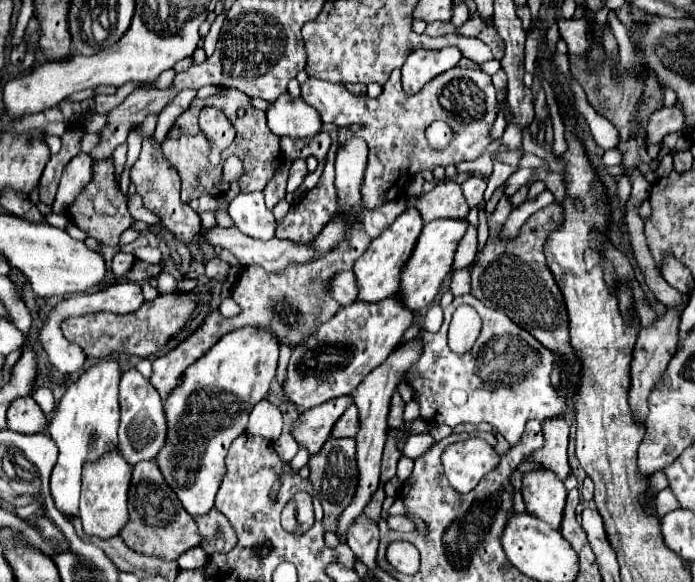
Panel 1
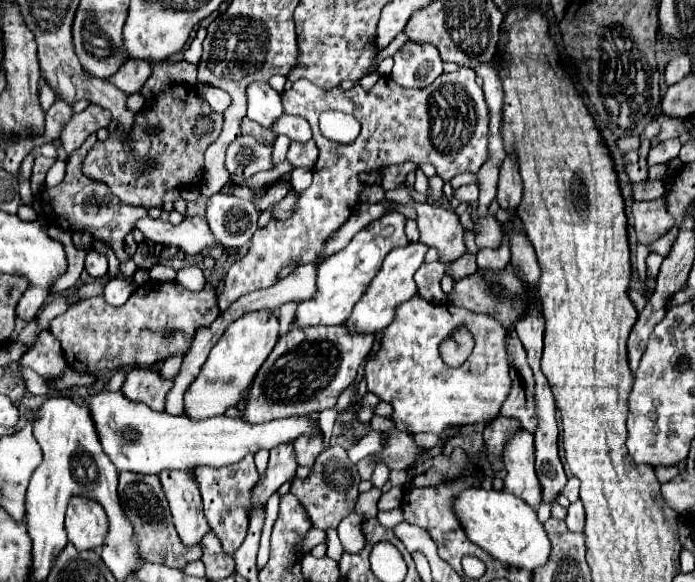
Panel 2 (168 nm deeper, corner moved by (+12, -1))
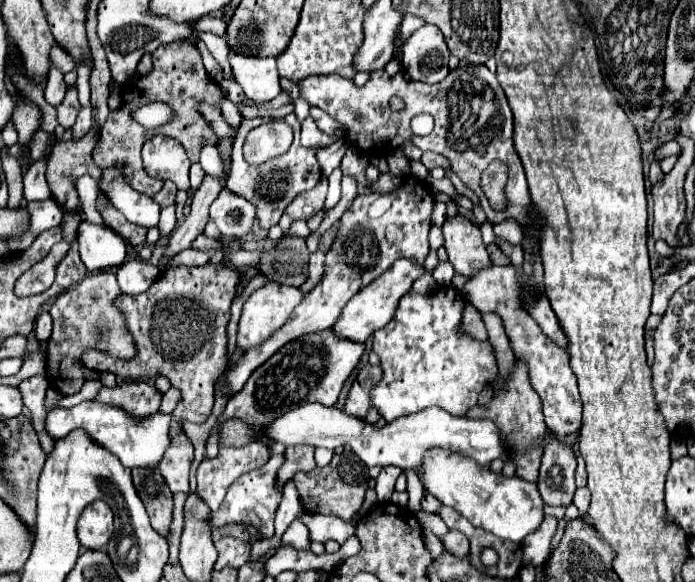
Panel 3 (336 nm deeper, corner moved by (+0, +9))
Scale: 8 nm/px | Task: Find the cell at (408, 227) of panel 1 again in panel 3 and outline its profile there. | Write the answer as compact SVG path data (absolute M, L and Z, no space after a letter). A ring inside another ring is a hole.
M408 175L402 179L400 187L388 195L364 195L356 197L348 211L340 217L338 233L332 241L332 247L326 253L324 261L324 275L318 285L314 285L300 305L292 311L292 317L278 329L270 339L266 339L258 347L246 349L234 365L228 365L222 391L230 399L234 397L248 377L264 363L268 361L278 349L282 349L286 343L300 339L308 333L320 333L328 327L332 327L332 321L336 321L336 315L340 315L340 309L368 283L372 283L376 277L380 277L384 271L388 271L396 259L406 257L414 261L416 265L422 265L428 251L428 231L432 225L432 207L434 197L426 181Z

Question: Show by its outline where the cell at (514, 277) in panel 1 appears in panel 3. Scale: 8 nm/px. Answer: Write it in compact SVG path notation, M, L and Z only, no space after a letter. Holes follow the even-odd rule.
M466 305L464 309L464 329L468 329L468 333L472 333L472 337L476 337L478 341L488 341L484 321L480 317L480 311L474 305Z

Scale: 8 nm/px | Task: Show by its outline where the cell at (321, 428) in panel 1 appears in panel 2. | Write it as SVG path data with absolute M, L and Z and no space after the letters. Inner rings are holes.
M294 443L280 445L270 449L270 461L264 477L260 477L258 485L252 491L252 505L266 503L268 497L286 481L292 481L298 469L296 453L294 453Z

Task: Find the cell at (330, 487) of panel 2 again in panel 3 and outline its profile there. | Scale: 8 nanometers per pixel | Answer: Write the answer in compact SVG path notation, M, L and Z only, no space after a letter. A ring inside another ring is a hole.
M340 449L326 467L316 467L308 473L296 473L294 485L300 493L300 501L306 513L320 513L320 515L332 513L344 521L350 521L364 503L368 479L370 479L368 467L352 451Z

